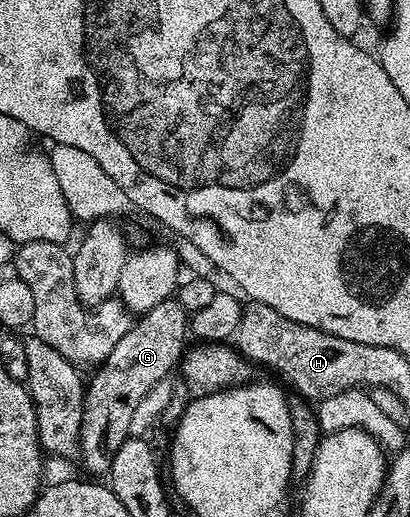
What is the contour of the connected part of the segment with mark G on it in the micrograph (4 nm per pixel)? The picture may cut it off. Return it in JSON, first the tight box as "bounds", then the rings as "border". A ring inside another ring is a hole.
{"bounds":[79,297,190,476],"border":[[[176,297],[159,301],[159,305],[155,305],[138,318],[141,320],[130,331],[124,332],[122,330],[118,334],[115,349],[111,349],[109,356],[94,370],[97,372],[94,373],[93,380],[88,380],[85,389],[85,408],[83,409],[81,449],[79,452],[79,460],[81,459],[82,465],[93,474],[90,476],[108,476],[113,454],[117,452],[119,445],[123,445],[125,439],[130,438],[131,417],[135,414],[135,405],[139,405],[139,401],[143,401],[143,397],[147,397],[151,385],[169,379],[172,376],[172,371],[174,374],[175,368],[180,364],[182,354],[187,347],[185,335],[187,339],[190,334],[189,317],[190,312],[185,311],[183,305],[179,305]]]}

